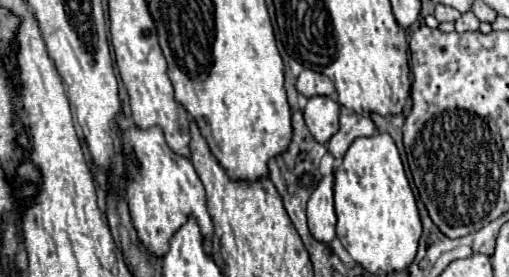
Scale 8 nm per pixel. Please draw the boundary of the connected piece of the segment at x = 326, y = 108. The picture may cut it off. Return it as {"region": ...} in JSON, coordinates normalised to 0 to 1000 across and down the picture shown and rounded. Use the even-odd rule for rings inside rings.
{"region":[[[609,350],[597,386],[597,437],[625,516],[640,516],[664,466],[668,379],[648,350]]]}

